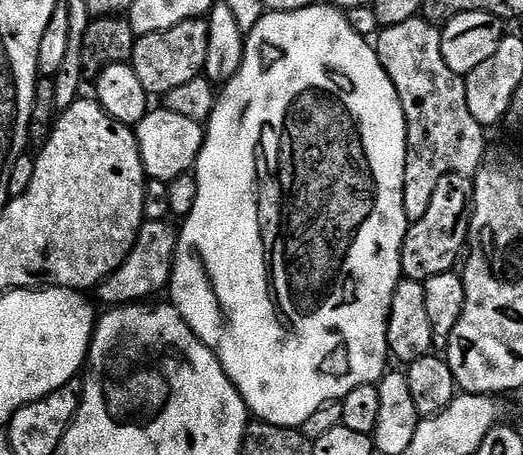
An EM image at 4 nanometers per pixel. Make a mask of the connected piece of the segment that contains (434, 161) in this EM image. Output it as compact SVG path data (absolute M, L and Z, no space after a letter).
M408 19L400 23L400 27L392 25L392 31L383 28L379 32L376 48L378 57L386 69L386 74L392 79L392 83L398 87L398 97L402 100L402 110L406 116L406 170L404 171L404 209L407 222L419 221L428 211L428 203L432 203L432 195L436 195L436 183L444 179L449 173L473 174L481 165L483 156L488 148L488 142L484 134L484 127L472 115L468 109L468 95L466 94L466 82L457 73L452 76L440 75L440 81L436 83L440 89L440 95L434 93L430 85L434 81L428 81L426 71L422 71L416 79L416 89L410 89L406 83L406 71L420 71L414 69L418 65L418 55L410 57L404 51L404 27L420 27L420 23L412 23Z

